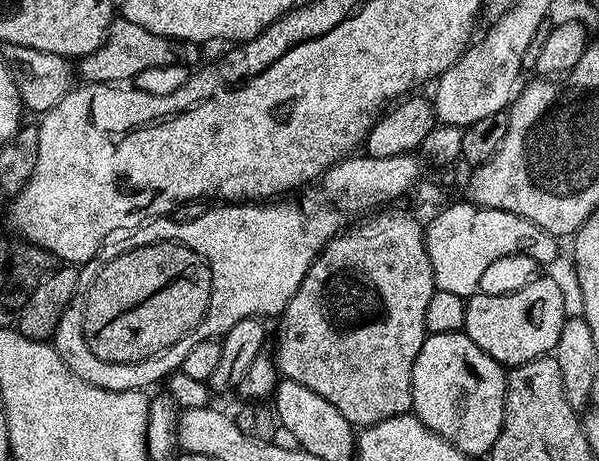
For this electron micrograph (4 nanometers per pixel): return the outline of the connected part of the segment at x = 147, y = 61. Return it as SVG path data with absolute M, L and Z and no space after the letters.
M119 19L112 24L101 47L78 62L77 73L87 83L127 83L130 77L139 77L150 69L163 69L166 65L198 66L199 49L200 46L194 41L182 42L176 41L174 37L153 35L153 31L137 27L137 23Z

